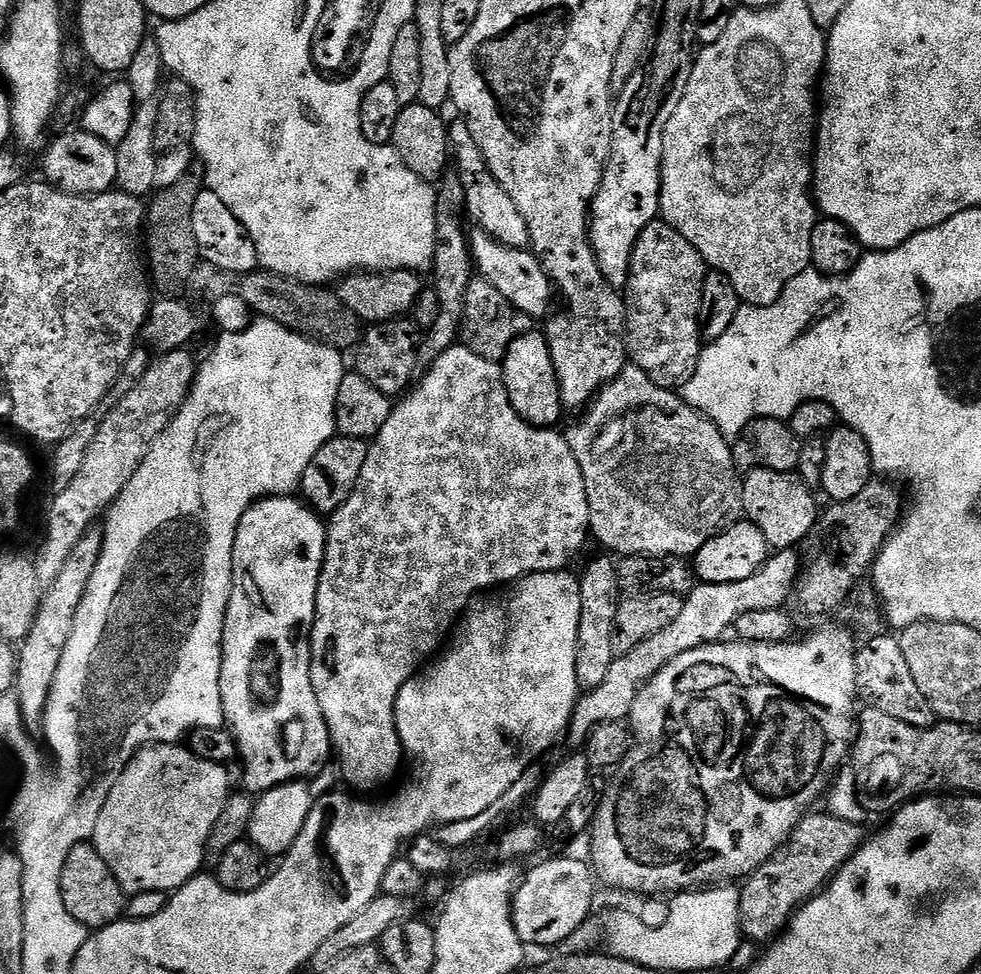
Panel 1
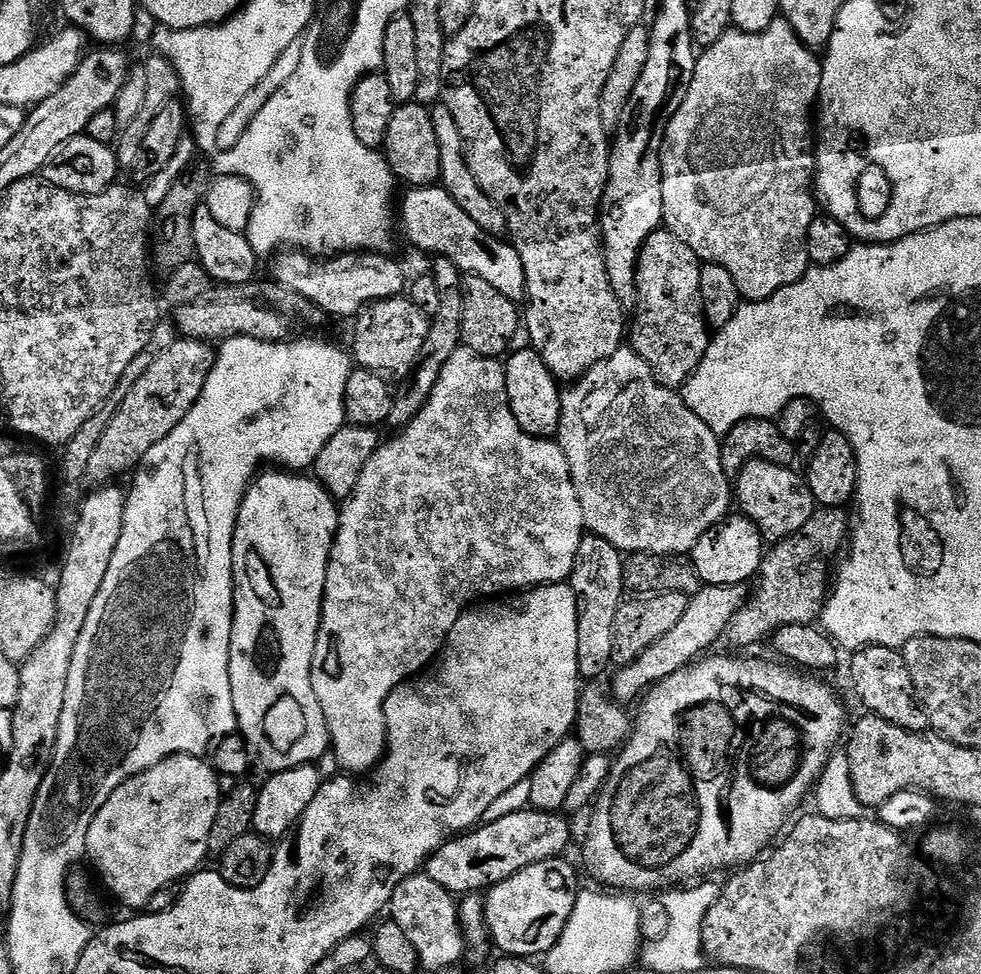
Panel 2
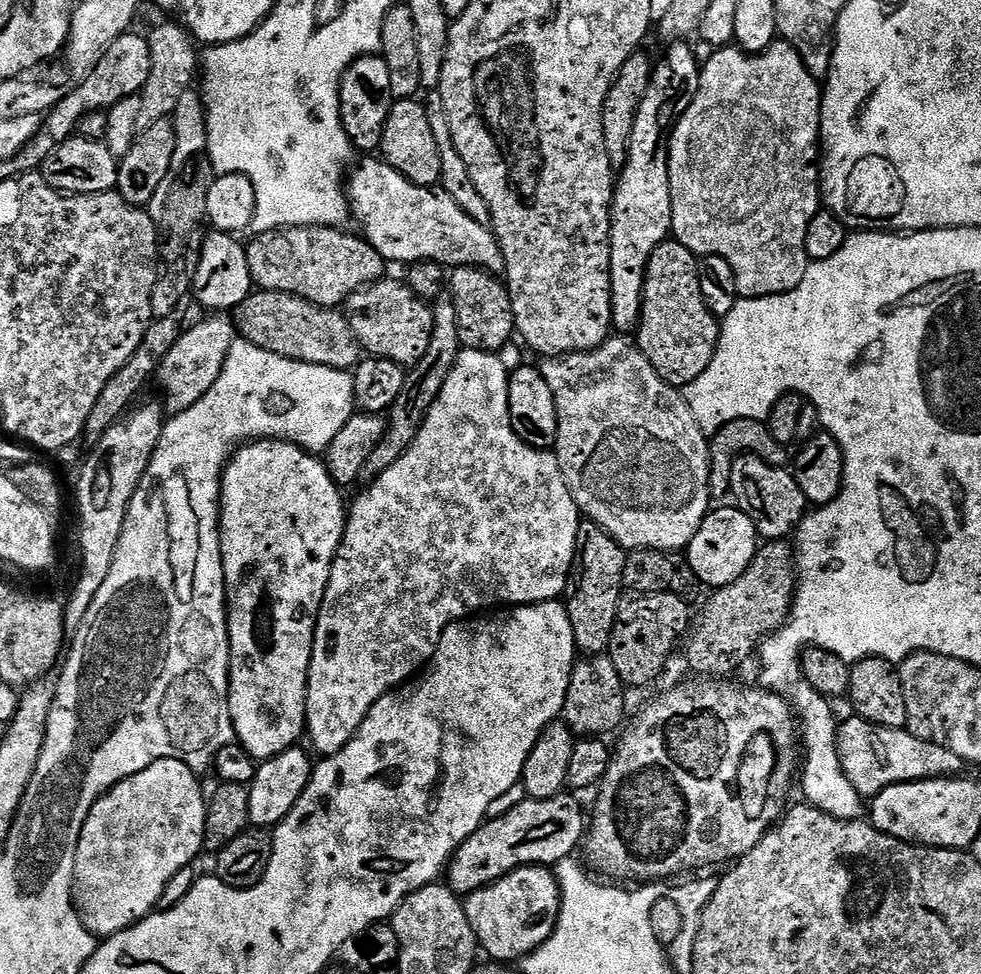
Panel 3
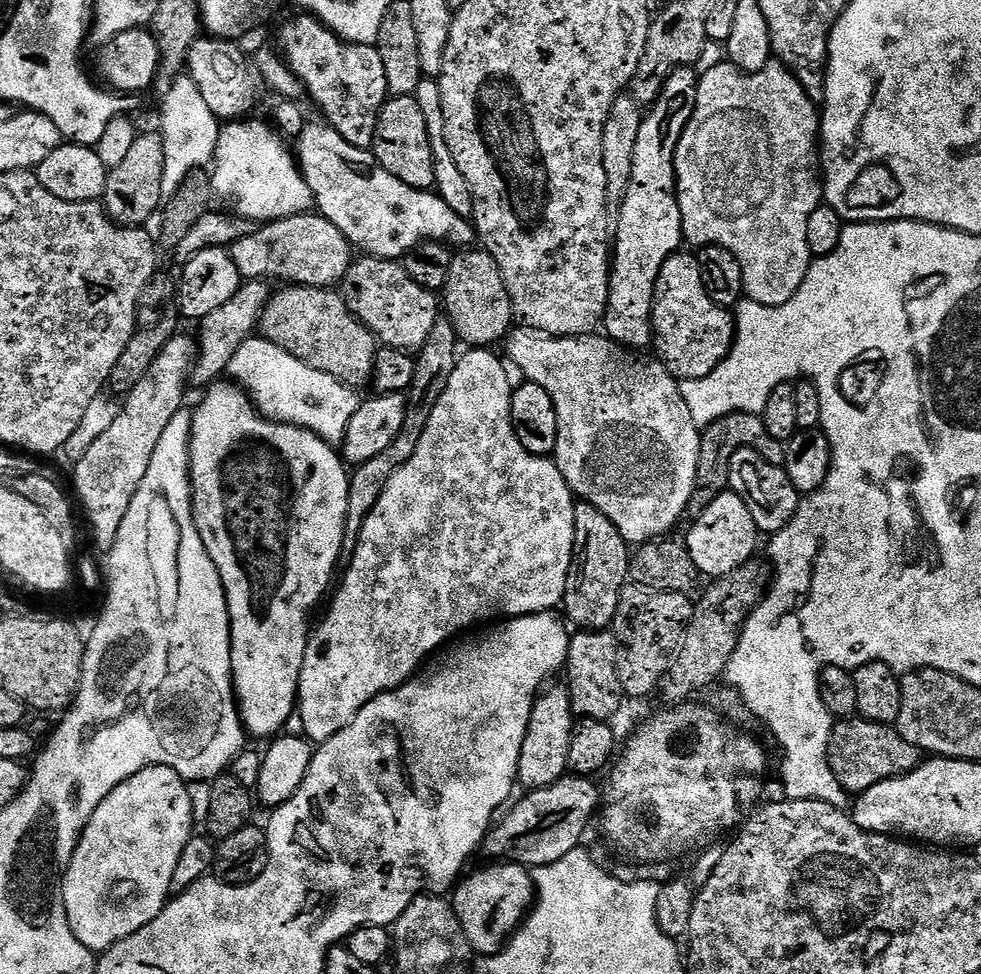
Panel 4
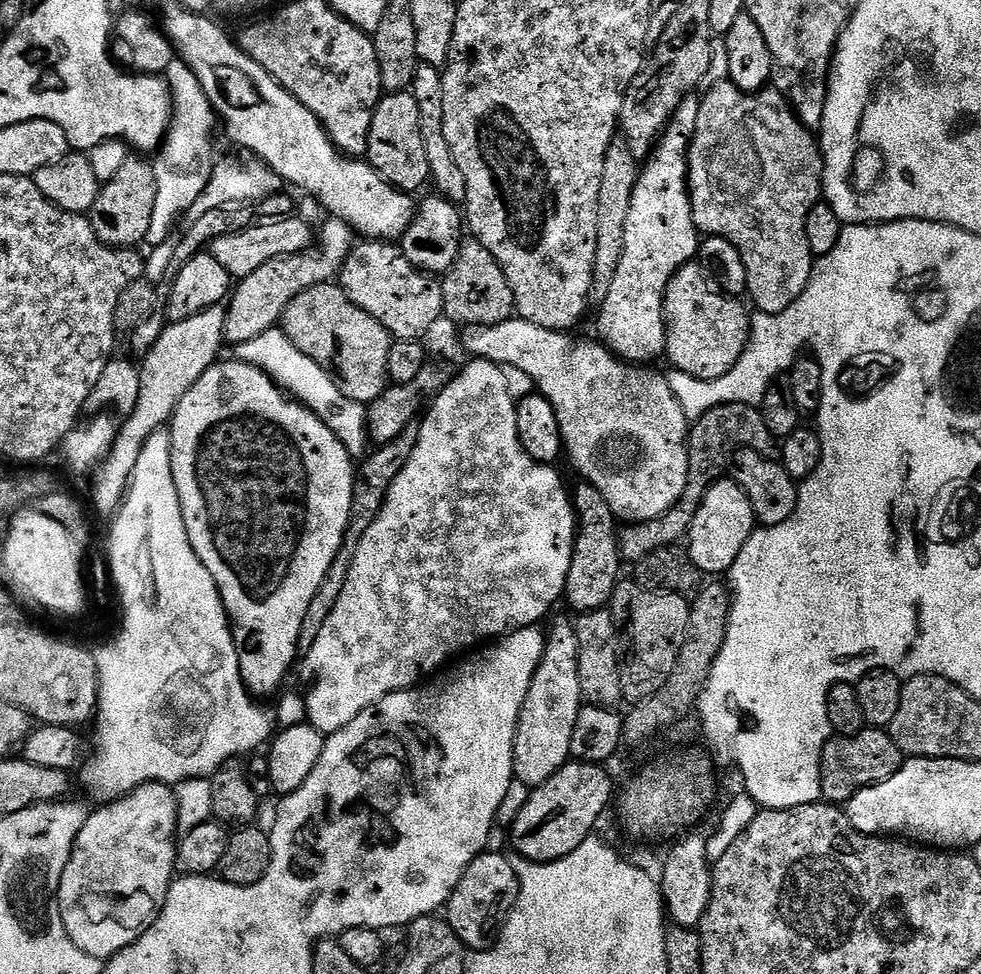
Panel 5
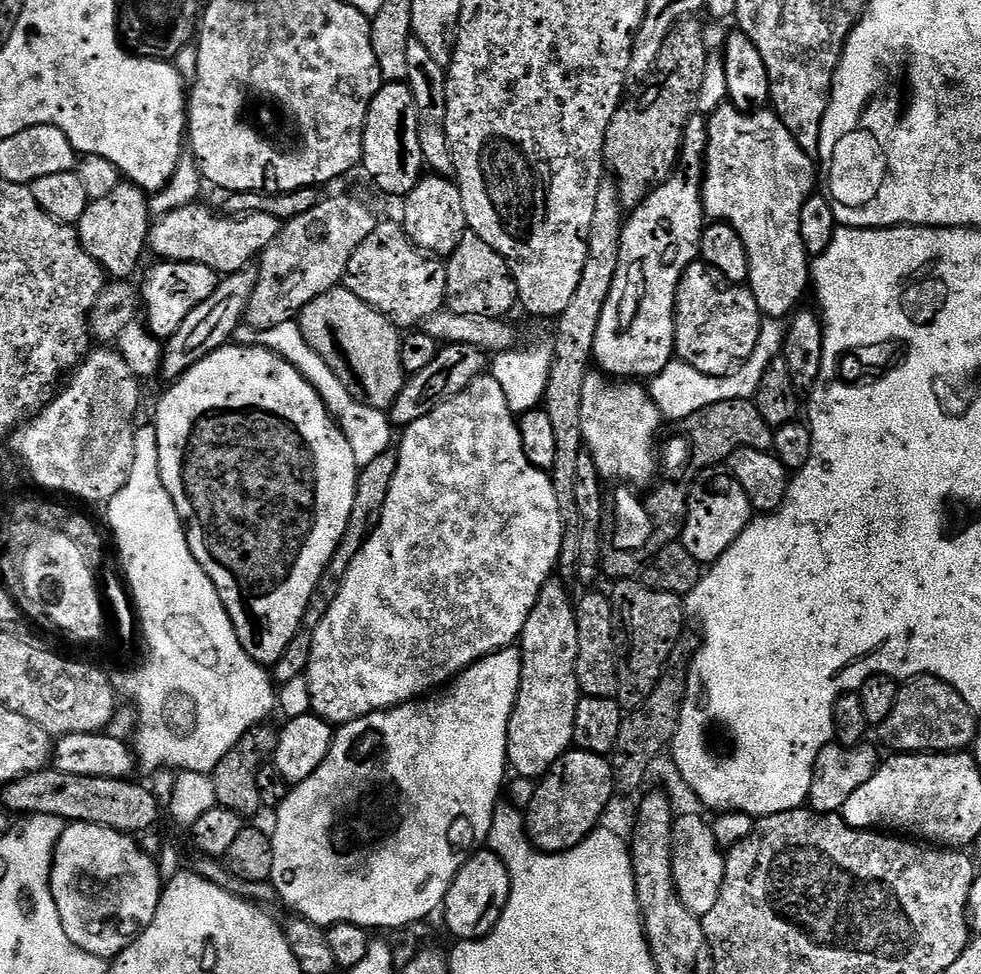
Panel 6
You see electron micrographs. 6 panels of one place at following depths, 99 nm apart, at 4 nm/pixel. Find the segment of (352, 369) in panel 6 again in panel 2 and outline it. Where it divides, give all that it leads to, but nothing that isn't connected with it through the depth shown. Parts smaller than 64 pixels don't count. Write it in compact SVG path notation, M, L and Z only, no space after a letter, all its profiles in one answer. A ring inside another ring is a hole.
M205 298L199 304L187 304L175 309L174 325L177 333L186 340L223 342L235 336L249 336L262 342L284 342L289 339L290 322L278 310L252 300L218 302Z

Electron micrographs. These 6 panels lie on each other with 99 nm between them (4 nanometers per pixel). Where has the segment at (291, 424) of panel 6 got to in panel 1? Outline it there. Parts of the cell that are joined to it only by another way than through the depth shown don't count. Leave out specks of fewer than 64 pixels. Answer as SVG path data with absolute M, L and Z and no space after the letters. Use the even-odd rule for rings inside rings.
M295 495L270 496L266 500L257 500L252 507L242 514L242 522L234 538L234 558L232 559L232 593L226 610L224 623L224 653L222 654L222 674L220 675L220 693L224 707L224 719L233 736L236 737L239 763L244 763L244 784L249 793L263 794L280 784L291 784L303 781L304 776L316 776L324 768L328 756L333 755L332 739L326 726L326 718L318 706L314 694L310 666L312 665L312 624L316 620L316 595L320 571L324 565L324 551L328 541L328 530L325 521L308 507L303 499Z

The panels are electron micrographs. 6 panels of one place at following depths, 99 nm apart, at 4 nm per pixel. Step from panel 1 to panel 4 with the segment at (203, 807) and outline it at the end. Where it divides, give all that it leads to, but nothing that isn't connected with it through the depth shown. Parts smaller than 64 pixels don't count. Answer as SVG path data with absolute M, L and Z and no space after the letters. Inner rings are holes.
M152 764L119 784L100 803L98 810L94 810L64 875L64 905L70 930L74 930L74 938L91 952L107 952L162 914L170 899L174 866L178 866L186 842L194 835L192 823L196 812L192 809L192 792L188 788L191 788L189 781L183 780L178 770L165 764Z

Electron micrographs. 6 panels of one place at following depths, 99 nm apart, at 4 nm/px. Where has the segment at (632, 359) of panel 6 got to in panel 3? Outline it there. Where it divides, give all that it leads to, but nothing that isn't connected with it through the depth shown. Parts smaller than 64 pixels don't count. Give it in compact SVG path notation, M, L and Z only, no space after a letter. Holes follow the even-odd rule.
M672 42L667 45L668 48L664 52L664 57L658 60L658 63L652 70L652 81L646 90L646 98L642 98L642 106L638 106L638 118L634 118L634 134L630 142L630 150L628 151L628 161L624 167L619 169L618 179L614 184L612 194L612 229L610 230L610 238L612 245L610 246L610 282L612 283L612 328L620 331L620 334L632 334L639 329L640 315L642 314L642 306L644 305L644 275L648 269L650 262L650 254L654 254L654 250L658 250L658 246L663 240L669 239L672 230L672 207L670 206L670 174L668 173L668 144L672 141L672 130L676 123L682 118L682 114L686 114L686 110L690 110L690 102L694 102L694 98L698 94L698 82L700 81L701 61L696 61L696 56L692 53L691 43L688 42Z

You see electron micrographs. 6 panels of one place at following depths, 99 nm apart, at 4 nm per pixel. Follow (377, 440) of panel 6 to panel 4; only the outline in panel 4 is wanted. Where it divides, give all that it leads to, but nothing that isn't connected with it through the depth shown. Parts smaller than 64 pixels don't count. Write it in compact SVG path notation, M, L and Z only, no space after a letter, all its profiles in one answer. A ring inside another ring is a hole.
M253 338L234 354L227 375L248 393L257 412L267 420L293 424L318 434L330 445L343 445L346 426L350 426L350 418L354 418L358 396L353 389L330 378L330 374L306 366L306 362L286 354L286 350L274 346L274 342Z

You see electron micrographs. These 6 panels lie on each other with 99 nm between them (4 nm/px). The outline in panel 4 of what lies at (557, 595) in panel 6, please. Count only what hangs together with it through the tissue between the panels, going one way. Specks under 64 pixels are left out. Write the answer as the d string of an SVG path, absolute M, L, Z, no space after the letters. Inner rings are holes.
M567 687L550 688L541 691L536 698L536 705L530 714L530 726L522 742L522 754L518 758L516 778L518 784L527 790L548 788L557 784L569 771L570 742L578 720L573 713L572 699Z

